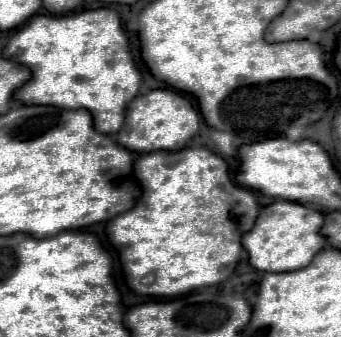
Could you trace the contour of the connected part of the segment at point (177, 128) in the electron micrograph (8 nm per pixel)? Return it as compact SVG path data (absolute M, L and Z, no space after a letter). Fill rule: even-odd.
M155 89L145 95L137 95L127 105L125 123L117 133L117 143L133 153L181 151L183 147L187 147L197 129L199 129L199 113L189 97L173 89Z

